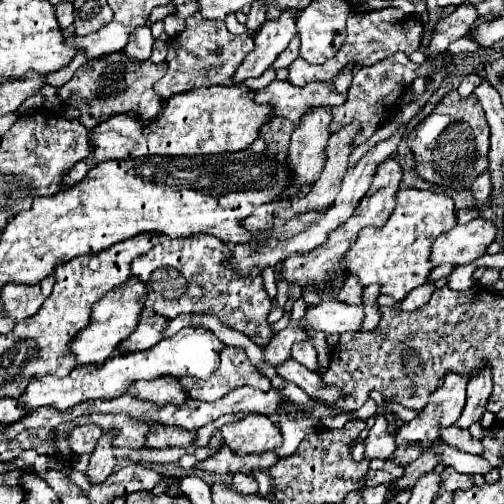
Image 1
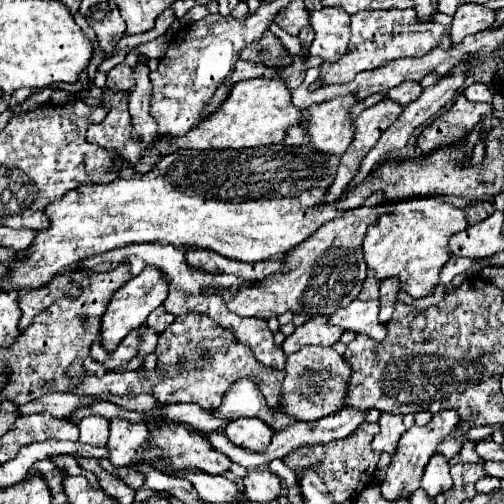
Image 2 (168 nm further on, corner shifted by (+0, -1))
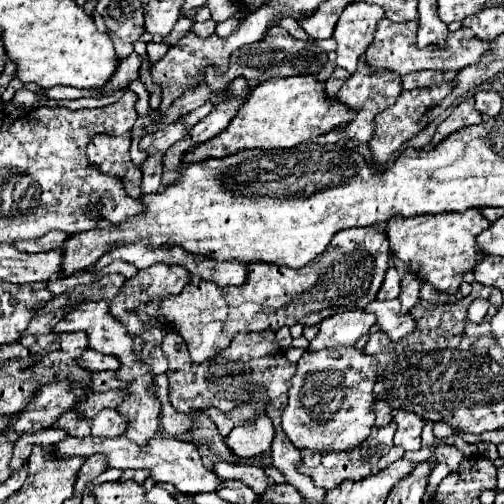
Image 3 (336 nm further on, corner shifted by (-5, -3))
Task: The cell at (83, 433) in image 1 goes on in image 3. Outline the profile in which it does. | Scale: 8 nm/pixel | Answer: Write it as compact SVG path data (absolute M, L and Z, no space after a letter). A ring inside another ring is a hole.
M104 408L92 418L92 436L114 438L126 432L126 416L114 408Z

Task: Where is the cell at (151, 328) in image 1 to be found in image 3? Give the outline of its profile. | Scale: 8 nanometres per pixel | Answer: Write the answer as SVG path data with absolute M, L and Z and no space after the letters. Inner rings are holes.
M84 350L84 354L76 360L84 370L90 370L90 372L102 372L102 370L118 370L120 364L114 356L106 356L106 354L100 354L100 352L94 352L94 350Z

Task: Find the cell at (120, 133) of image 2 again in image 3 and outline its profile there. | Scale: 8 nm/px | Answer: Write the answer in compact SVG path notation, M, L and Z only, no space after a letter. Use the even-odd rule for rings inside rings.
M94 136L88 146L88 160L108 176L120 178L128 196L140 198L142 170L130 160L128 136Z

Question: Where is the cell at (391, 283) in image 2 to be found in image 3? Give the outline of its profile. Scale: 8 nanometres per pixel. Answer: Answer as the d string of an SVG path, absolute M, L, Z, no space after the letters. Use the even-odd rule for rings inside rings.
M412 272L402 276L402 292L400 292L402 312L410 312L414 308L414 304L420 298L420 288L422 288L422 280L418 280L418 276L414 276Z

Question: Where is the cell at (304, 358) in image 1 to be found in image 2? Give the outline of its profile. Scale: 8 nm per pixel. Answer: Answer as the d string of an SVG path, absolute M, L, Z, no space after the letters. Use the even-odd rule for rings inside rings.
M303 346L301 350L287 356L285 380L283 380L283 408L287 414L303 422L319 420L327 414L341 410L345 388L351 376L349 364L331 348L323 346Z

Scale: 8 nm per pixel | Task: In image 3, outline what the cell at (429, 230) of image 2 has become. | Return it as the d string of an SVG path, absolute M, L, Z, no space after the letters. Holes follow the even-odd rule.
M468 208L466 212L440 212L440 214L422 214L422 216L394 216L388 222L386 232L390 240L390 254L416 264L418 276L422 282L436 286L442 292L456 294L460 284L464 282L464 274L474 270L480 256L484 256L482 248L478 248L476 236L490 228L490 222L482 216L478 208Z

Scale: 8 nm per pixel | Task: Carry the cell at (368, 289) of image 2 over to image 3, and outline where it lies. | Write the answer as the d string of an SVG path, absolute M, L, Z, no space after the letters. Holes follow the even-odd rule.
M390 264L390 268L388 268L388 272L386 272L386 280L384 280L384 284L382 284L382 290L378 292L378 300L388 300L388 298L398 298L398 294L400 294L400 274L398 274L398 270L394 268L394 264Z

